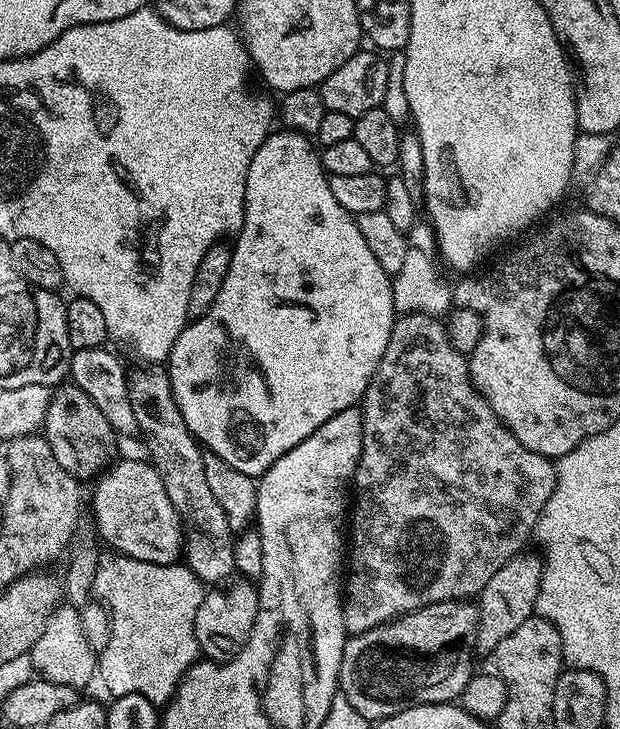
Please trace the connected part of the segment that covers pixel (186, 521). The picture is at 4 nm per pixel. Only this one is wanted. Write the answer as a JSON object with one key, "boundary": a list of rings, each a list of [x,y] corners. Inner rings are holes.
{"boundary":[[[144,366],[127,381],[130,410],[134,410],[136,429],[143,438],[149,463],[158,470],[158,476],[166,489],[167,497],[178,510],[183,526],[185,565],[201,583],[218,586],[229,581],[235,573],[233,562],[234,531],[218,501],[212,497],[204,471],[204,455],[190,434],[178,404],[174,398],[172,383],[167,371],[160,366]],[[232,575],[232,577],[230,577]]]}

